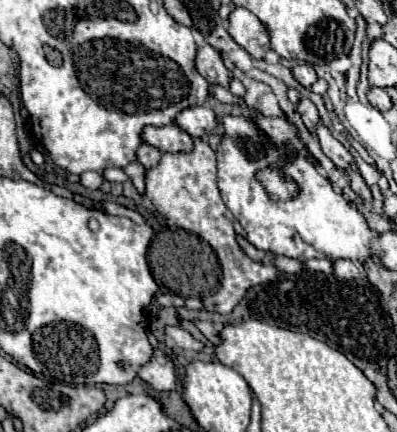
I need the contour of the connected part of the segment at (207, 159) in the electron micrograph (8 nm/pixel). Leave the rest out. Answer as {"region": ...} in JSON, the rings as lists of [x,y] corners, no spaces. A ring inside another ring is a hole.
{"region":[[[198,138],[190,154],[162,154],[158,166],[146,172],[146,196],[154,202],[158,212],[168,218],[170,226],[198,234],[202,240],[208,240],[218,254],[218,262],[222,266],[222,284],[216,294],[202,300],[206,310],[230,314],[232,308],[244,298],[248,288],[278,276],[274,266],[250,260],[236,244],[236,234],[232,228],[232,220],[235,219],[222,202],[216,182],[216,154],[204,140]]]}

